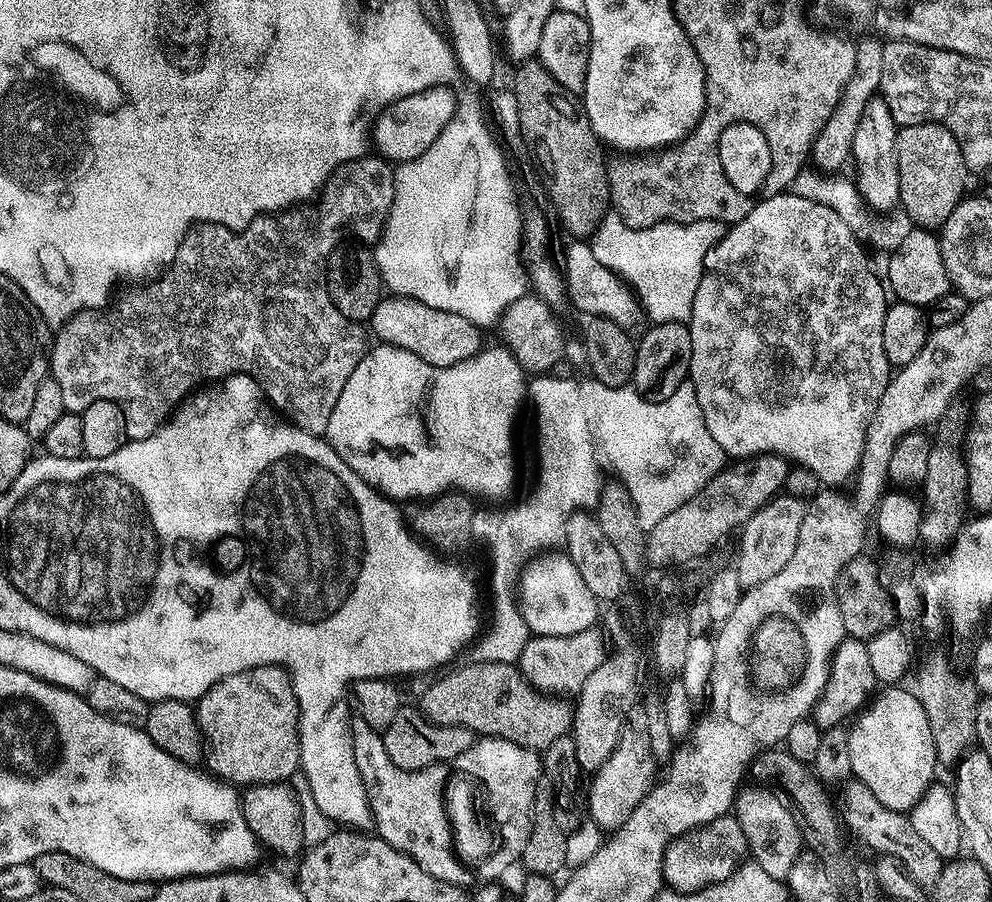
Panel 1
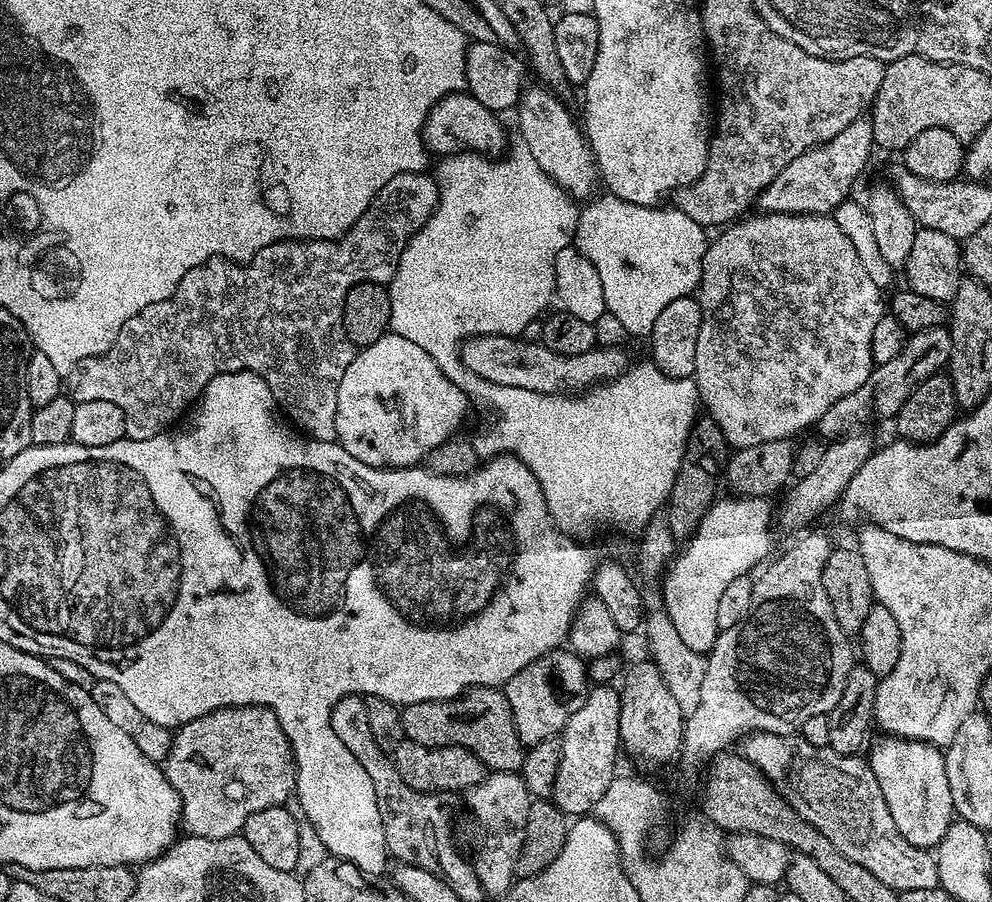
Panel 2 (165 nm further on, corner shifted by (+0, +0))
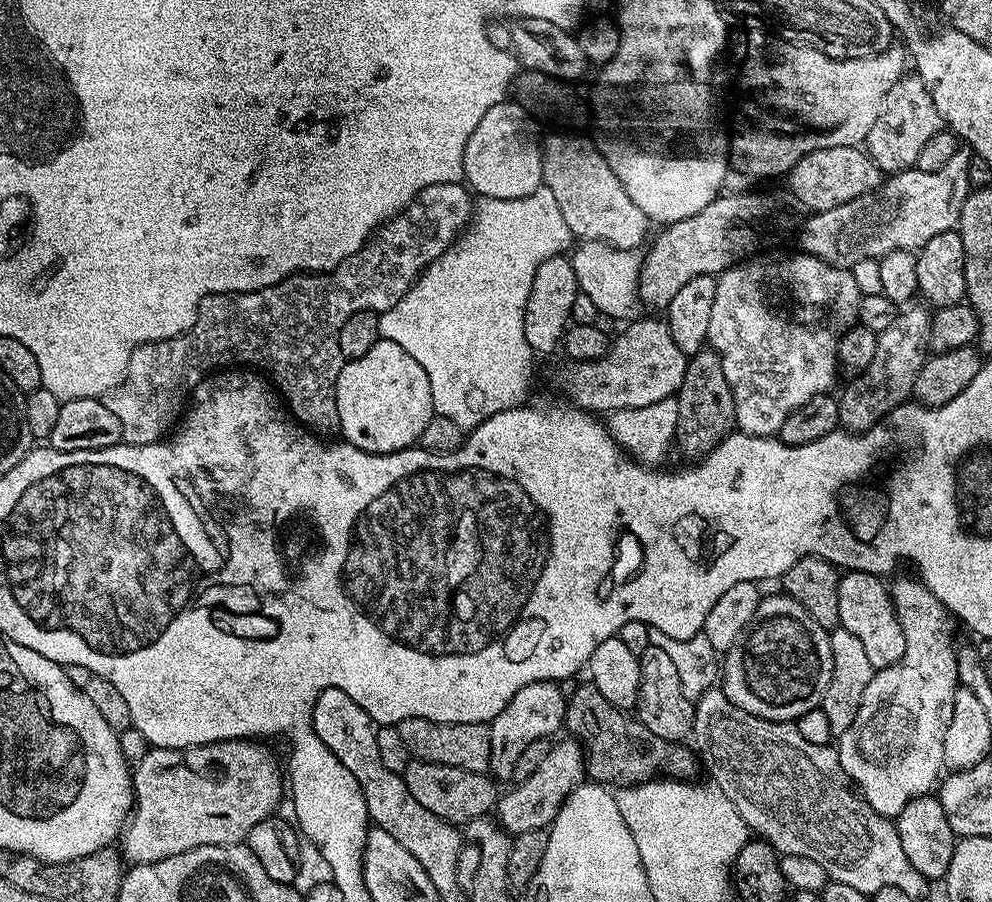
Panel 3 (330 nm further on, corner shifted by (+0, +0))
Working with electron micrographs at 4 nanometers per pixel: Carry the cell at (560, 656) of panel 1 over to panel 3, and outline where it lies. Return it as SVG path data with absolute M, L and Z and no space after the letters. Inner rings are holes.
M551 680L536 682L530 686L522 686L510 702L490 721L488 733L490 734L490 766L488 772L497 781L512 780L514 762L518 762L518 754L530 746L530 742L548 740L555 737L556 731L564 728L564 712L568 708L567 699L564 698L558 683Z

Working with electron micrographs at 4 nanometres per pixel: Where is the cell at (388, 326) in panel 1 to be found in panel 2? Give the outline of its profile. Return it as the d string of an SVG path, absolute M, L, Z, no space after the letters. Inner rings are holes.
M471 336L460 345L460 361L478 378L498 386L538 394L580 394L609 380L616 380L630 367L623 347L595 347L586 354L554 354L542 342L514 336Z

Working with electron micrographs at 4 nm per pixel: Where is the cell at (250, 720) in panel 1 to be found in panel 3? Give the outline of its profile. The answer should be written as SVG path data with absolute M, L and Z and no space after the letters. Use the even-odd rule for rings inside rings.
M245 738L200 744L197 748L149 747L145 757L131 769L134 807L122 833L123 859L132 866L153 864L198 846L247 841L250 830L273 815L286 796L286 780L281 765L279 768L275 758L260 744L263 743Z

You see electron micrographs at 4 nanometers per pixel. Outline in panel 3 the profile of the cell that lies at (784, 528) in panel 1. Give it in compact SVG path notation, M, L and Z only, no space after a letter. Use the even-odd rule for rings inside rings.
M923 303L915 304L905 307L887 330L879 332L870 366L866 366L862 375L849 379L844 393L839 393L840 423L847 431L861 434L869 432L878 421L912 396L914 378L918 378L918 370L922 370L929 351L928 339L932 325L932 312Z

